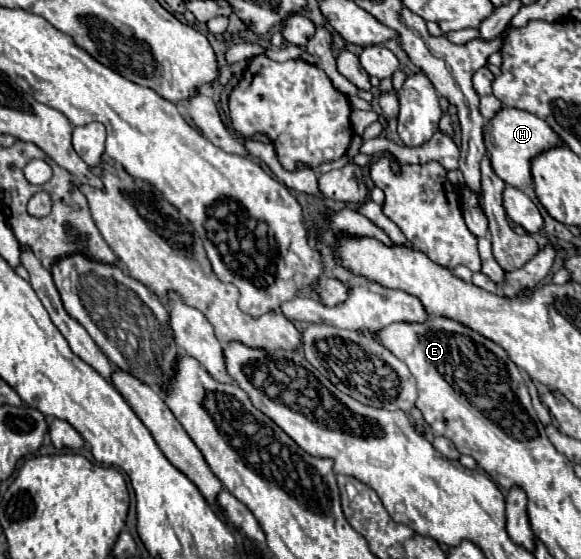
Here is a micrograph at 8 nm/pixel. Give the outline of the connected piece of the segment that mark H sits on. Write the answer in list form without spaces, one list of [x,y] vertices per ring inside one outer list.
[[[502,108],[486,126],[484,132],[484,144],[486,144],[486,152],[492,160],[492,168],[494,172],[510,186],[516,188],[524,188],[528,184],[532,184],[532,170],[530,170],[530,162],[556,146],[562,146],[562,138],[540,118],[536,118],[530,112],[522,112],[518,108]]]

